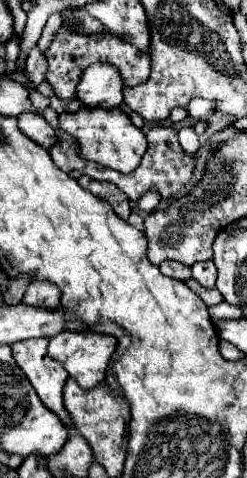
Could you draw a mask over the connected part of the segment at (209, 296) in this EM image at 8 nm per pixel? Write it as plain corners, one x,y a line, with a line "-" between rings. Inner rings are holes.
189,278
189,280
185,280
185,284
207,304
207,306
215,306
215,304
219,304
221,300
223,300
223,296
221,296
221,292
217,290
217,288
213,288
213,290
207,290
207,288
203,288
195,278

